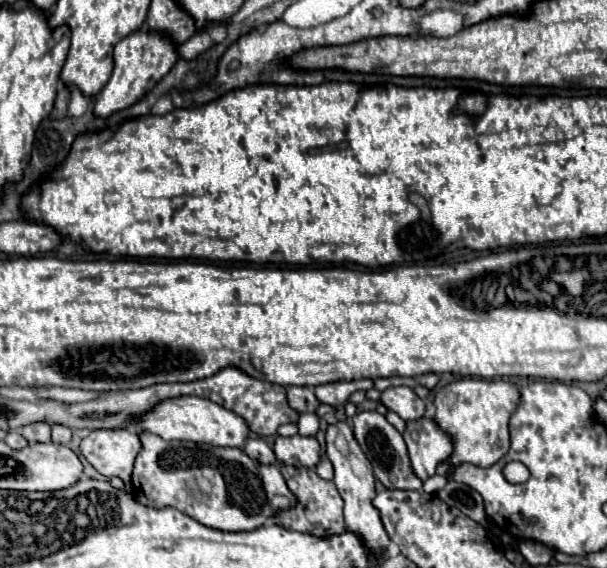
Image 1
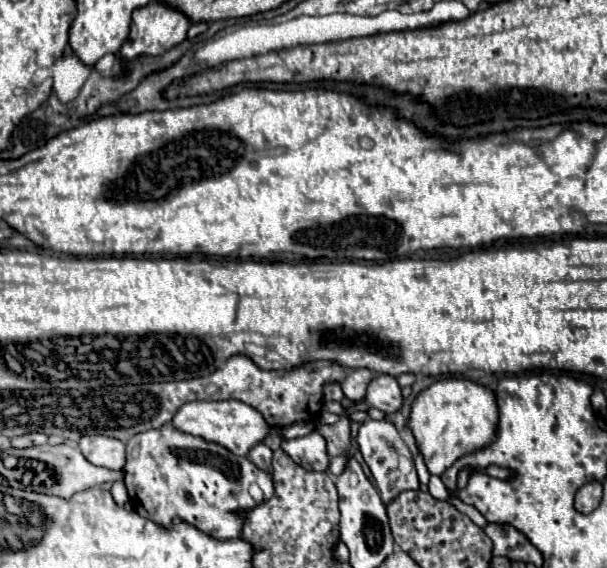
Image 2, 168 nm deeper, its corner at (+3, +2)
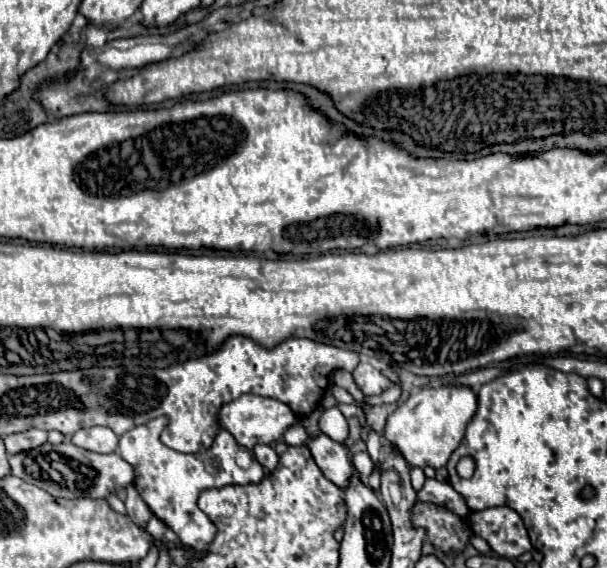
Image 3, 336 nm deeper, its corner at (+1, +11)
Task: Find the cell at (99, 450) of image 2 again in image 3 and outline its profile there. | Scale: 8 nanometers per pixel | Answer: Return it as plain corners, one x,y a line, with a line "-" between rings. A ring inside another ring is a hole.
95,426
95,428
87,428
87,430
79,430
77,434
73,434
71,442
79,448
91,450
91,452
99,452
99,454
109,454
115,452
119,446
119,436
113,434
109,428
103,426

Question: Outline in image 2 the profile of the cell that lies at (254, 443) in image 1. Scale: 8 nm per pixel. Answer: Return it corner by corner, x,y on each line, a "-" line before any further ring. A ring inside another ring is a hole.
257,443
249,455
247,455
259,469
265,469
265,471
271,471
271,457
273,457
273,451
265,445
265,443

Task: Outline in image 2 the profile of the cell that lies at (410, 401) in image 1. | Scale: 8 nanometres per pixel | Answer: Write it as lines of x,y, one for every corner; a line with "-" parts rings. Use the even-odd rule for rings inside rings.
377,375
367,387
365,401
367,405
377,407
387,415
397,413
403,407
403,395
397,379
391,375

